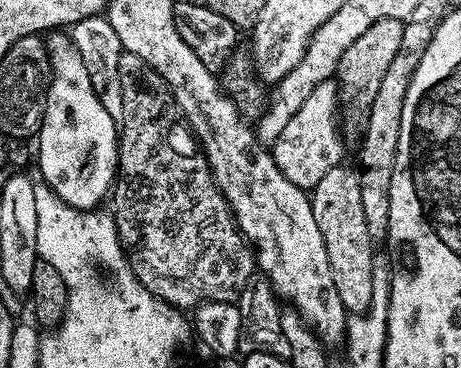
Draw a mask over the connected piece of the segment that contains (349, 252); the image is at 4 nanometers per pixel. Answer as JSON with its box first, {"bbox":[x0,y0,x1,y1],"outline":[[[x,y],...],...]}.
{"bbox":[309,167,376,314],"outline":[[[346,167],[328,170],[328,174],[316,182],[309,197],[320,238],[324,238],[324,250],[328,250],[328,266],[332,266],[332,282],[336,282],[336,294],[340,294],[340,302],[344,302],[347,313],[361,314],[369,310],[372,302],[376,242],[368,234],[368,222],[364,222],[360,178],[353,167]]]}

